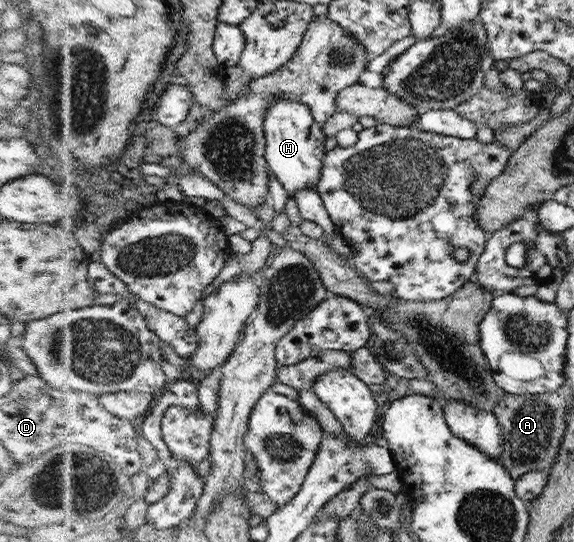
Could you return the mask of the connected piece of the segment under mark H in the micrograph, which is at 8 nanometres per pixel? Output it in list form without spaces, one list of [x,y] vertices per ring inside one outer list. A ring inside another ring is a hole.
[[[277,98],[269,108],[265,122],[267,136],[266,158],[271,172],[278,177],[284,187],[297,196],[304,189],[316,189],[325,160],[325,140],[327,136],[322,126],[314,120],[310,106],[292,98]]]

